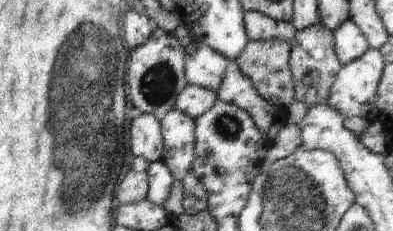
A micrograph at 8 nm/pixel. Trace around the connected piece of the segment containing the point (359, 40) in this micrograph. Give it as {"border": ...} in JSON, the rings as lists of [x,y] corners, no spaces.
{"border":[[[349,19],[342,23],[338,29],[335,29],[333,34],[334,51],[340,65],[352,63],[370,49],[370,45],[360,29]]]}

